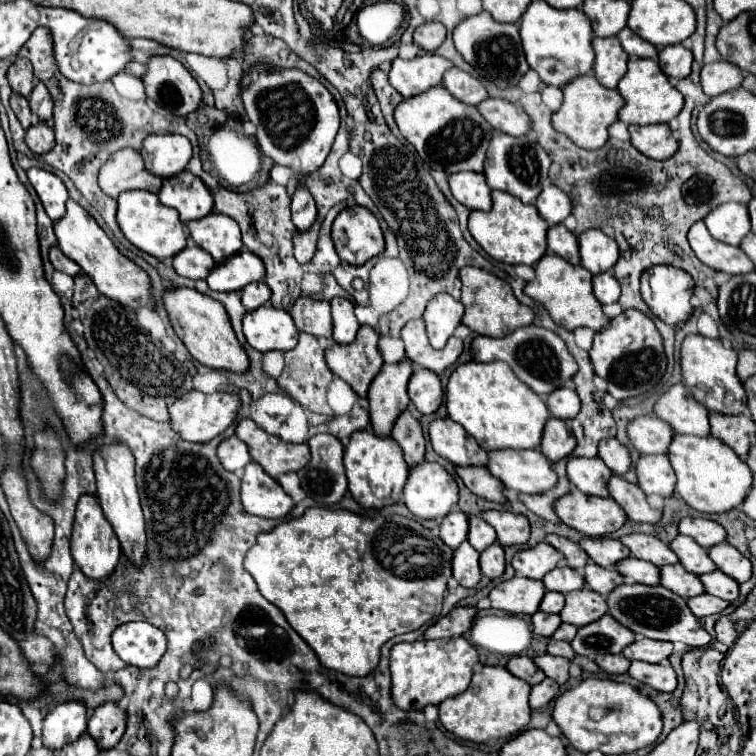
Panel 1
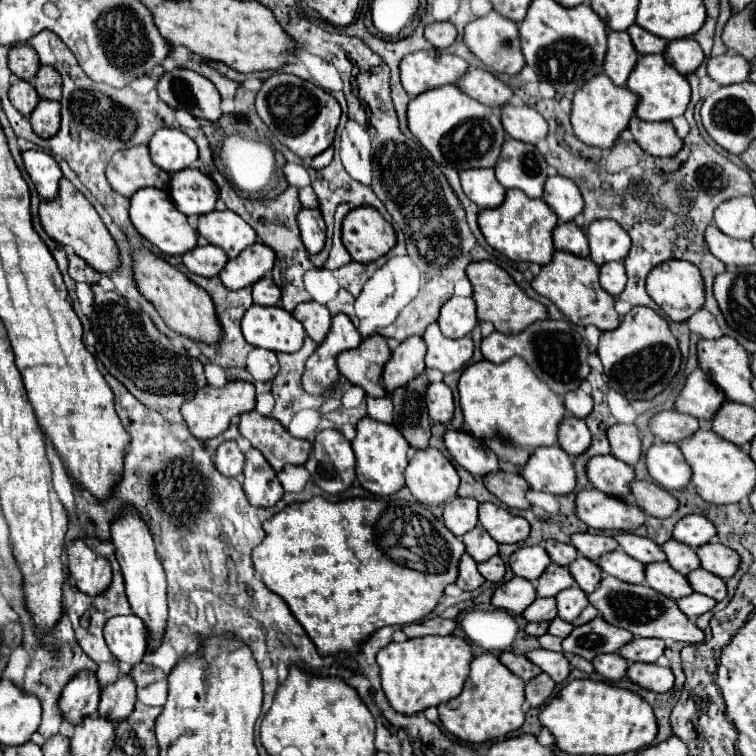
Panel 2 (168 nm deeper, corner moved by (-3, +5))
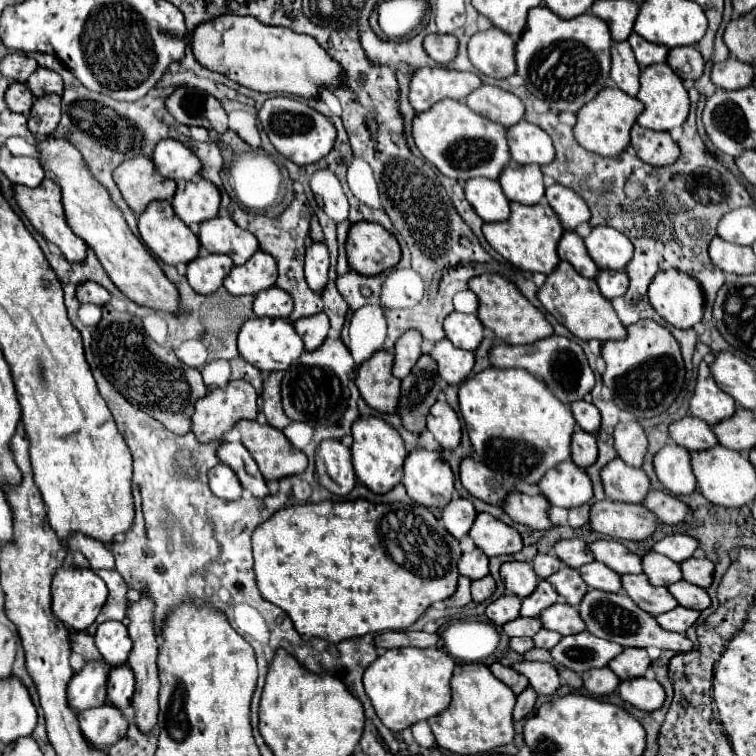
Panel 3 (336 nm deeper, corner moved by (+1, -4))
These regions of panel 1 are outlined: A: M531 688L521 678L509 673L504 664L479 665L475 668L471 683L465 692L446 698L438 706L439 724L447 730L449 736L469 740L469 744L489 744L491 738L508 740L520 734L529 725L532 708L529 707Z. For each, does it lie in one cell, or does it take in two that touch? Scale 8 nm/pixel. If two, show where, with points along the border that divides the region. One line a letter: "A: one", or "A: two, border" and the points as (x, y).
A: one

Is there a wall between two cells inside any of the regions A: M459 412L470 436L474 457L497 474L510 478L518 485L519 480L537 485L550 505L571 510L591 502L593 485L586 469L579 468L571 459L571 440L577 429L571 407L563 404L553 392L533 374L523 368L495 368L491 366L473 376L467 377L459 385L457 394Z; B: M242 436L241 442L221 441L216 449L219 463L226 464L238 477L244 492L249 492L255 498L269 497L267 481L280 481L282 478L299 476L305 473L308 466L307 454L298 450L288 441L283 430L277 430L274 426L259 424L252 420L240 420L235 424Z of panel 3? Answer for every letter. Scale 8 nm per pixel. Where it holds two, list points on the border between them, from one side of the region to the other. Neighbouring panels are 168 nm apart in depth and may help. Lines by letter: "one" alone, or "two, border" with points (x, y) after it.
A: two, border (570, 459), (566, 459), (553, 466), (536, 484)
B: two, border (241, 442), (256, 463), (261, 476), (266, 481)

